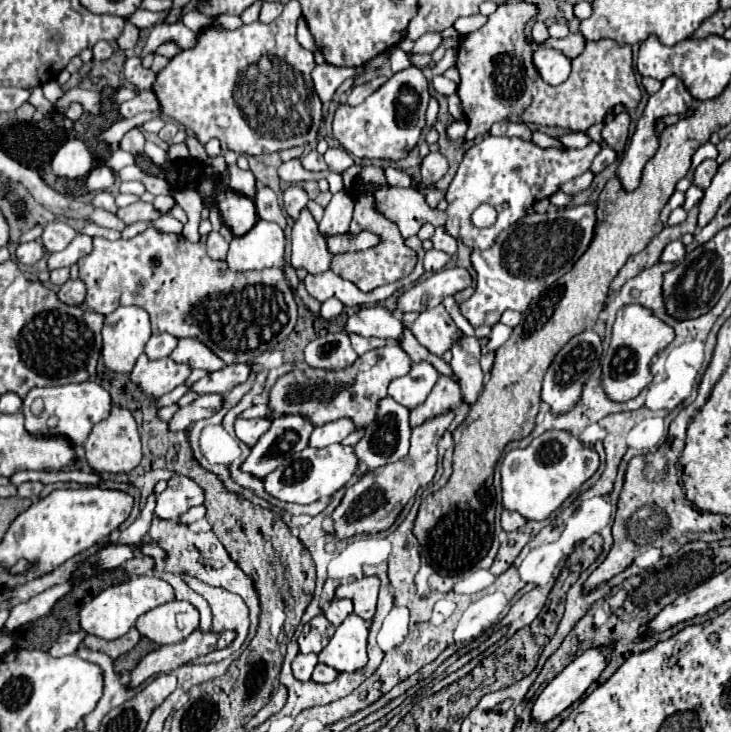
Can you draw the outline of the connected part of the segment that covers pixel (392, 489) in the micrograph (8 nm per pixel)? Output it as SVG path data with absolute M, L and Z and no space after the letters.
M450 410L442 416L426 420L422 426L412 428L410 452L406 458L402 458L394 464L388 464L388 466L382 466L380 470L368 472L354 486L348 486L342 502L332 512L332 522L334 522L332 534L340 540L346 540L346 538L352 538L358 534L378 534L378 532L388 530L400 516L402 508L414 498L416 490L420 486L432 482L432 478L436 474L436 464L438 464L436 444L452 420L454 420L454 412Z

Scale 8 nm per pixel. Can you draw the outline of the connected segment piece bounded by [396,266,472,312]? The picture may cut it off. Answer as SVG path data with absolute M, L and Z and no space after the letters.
M444 268L424 280L418 280L412 288L398 296L396 308L400 312L424 312L438 306L444 296L454 296L456 292L470 286L470 274L464 268Z

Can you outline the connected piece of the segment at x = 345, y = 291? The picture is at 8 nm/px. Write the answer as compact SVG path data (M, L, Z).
M410 236L406 240L406 244L416 250L418 254L418 264L416 264L412 274L405 276L394 283L383 285L375 288L370 292L362 292L358 290L352 282L340 278L338 274L334 274L332 270L324 272L324 274L318 274L318 276L306 276L304 284L306 284L306 290L310 292L310 296L314 296L316 300L328 300L332 296L336 296L338 300L342 300L344 306L362 306L362 304L372 304L372 302L380 302L380 300L386 300L390 294L394 294L396 290L400 290L403 287L414 284L422 274L424 274L424 268L422 268L422 258L424 258L424 250L422 250L422 242L418 236Z

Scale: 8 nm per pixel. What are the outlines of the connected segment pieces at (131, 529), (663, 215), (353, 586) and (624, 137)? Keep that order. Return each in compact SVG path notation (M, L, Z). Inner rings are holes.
M152 492L146 498L146 506L144 506L144 510L140 512L137 519L129 527L121 531L118 538L119 544L126 544L133 547L138 547L142 544L154 517L154 506L156 506L156 494Z
M674 192L674 194L672 194L672 198L668 200L668 204L662 208L662 212L660 212L660 220L666 224L668 214L670 214L672 210L676 210L678 206L682 206L682 204L684 204L684 194L682 194L682 192Z
M368 576L368 578L354 580L350 584L338 586L336 598L350 598L354 602L354 612L364 620L372 620L376 614L378 588L380 588L380 578Z
M626 112L618 114L612 122L608 122L602 130L602 138L608 142L608 146L618 154L622 156L624 148L627 146L629 141L629 125L631 119Z

